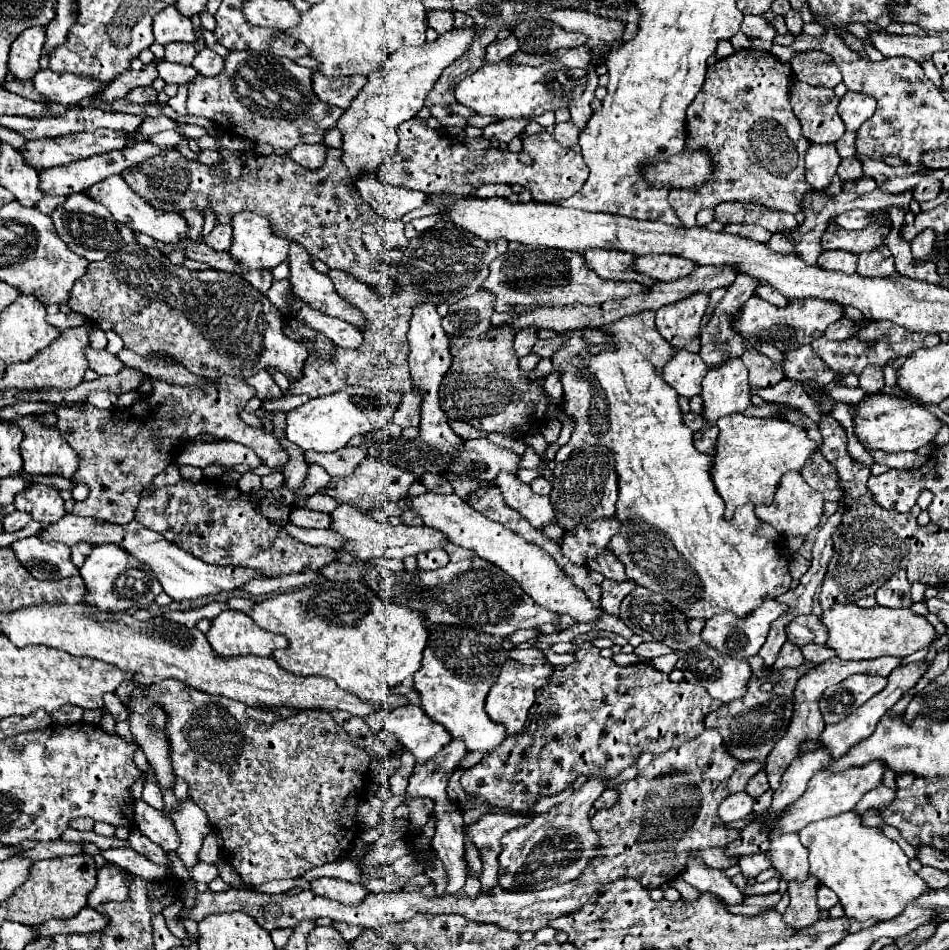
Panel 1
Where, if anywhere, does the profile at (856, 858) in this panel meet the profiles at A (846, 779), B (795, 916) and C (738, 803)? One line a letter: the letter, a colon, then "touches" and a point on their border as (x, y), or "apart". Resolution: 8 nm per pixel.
A: touches (825, 818)
B: touches (815, 876)
C: apart

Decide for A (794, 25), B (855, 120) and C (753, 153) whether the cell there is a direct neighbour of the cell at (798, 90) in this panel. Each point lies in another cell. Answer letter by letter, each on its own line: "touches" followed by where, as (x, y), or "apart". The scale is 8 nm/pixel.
A: apart
B: touches (840, 116)
C: touches (796, 115)

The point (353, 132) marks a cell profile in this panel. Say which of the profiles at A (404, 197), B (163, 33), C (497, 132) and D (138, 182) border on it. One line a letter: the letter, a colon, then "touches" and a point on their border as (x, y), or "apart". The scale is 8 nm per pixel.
A: touches (364, 174)
B: apart
C: apart
D: touches (345, 165)

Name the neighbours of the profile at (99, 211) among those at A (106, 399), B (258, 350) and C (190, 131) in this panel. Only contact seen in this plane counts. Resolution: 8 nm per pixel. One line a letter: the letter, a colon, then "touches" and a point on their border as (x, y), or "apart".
A: apart
B: touches (109, 254)
C: apart

